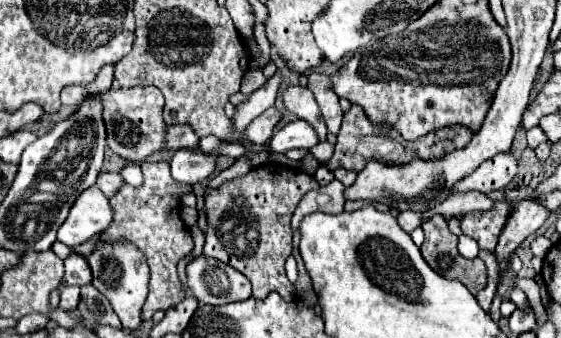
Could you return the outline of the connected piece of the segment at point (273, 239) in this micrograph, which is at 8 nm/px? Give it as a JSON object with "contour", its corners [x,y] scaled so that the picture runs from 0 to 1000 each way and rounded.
{"contour":[[[480,479],[369,568],[365,621],[373,680],[362,751],[433,805],[451,840],[455,882],[497,864],[504,888],[522,888],[526,846],[508,817],[508,769],[519,757],[515,663],[529,604],[558,556],[565,556],[565,533],[554,515]]]}

